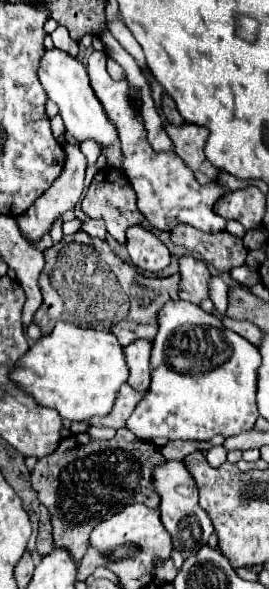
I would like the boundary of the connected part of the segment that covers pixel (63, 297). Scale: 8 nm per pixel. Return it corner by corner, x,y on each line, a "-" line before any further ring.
84,232
64,236
58,244
44,250
44,258
46,266
38,280
44,302
34,314
34,324
40,326
44,336
52,332
58,320
64,320
80,328
112,332
122,346
128,346
136,338
152,340
158,332
158,310
170,300
180,300
180,274
170,278
146,278
122,262
106,242

